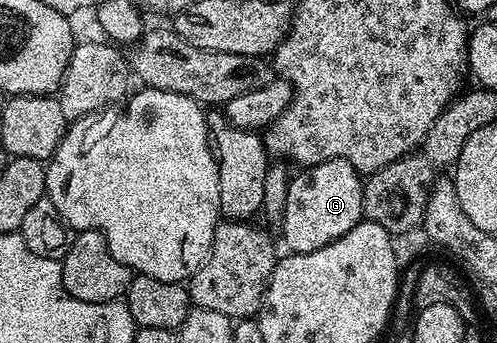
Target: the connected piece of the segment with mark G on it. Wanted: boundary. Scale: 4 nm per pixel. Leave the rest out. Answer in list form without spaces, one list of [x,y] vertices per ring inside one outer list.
[[[331,159],[322,161],[313,167],[305,167],[297,170],[288,180],[288,192],[286,193],[286,213],[284,220],[278,225],[278,231],[284,234],[284,243],[287,250],[294,255],[302,253],[314,253],[314,249],[322,249],[338,237],[350,233],[356,223],[364,219],[364,179],[361,172],[350,165],[345,159]]]

